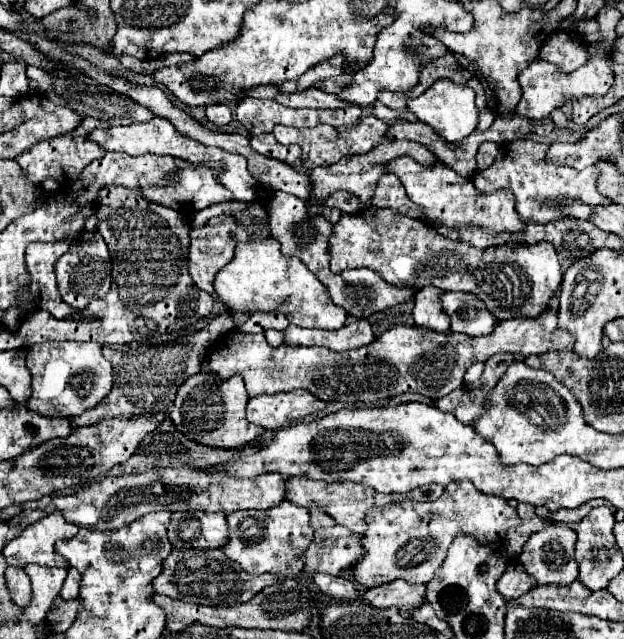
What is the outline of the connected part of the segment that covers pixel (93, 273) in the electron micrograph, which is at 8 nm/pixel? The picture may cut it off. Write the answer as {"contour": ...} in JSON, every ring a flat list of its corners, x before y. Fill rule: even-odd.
{"contour":[[93,231,89,233,89,239,81,239,73,243,71,249,55,263,55,275,57,275,59,295,73,309,83,309,93,299,103,297,111,285,111,257,101,233],[89,265,91,265,91,271,89,271]]}

